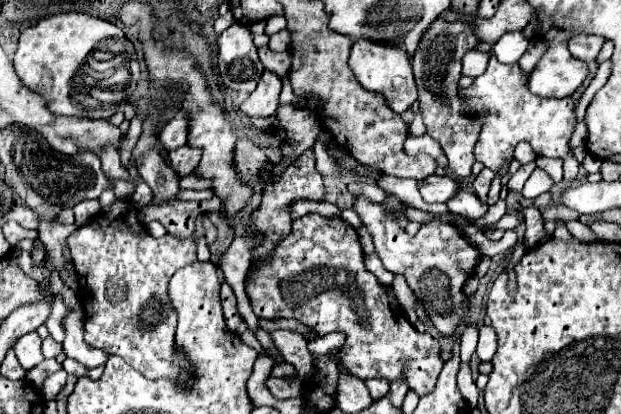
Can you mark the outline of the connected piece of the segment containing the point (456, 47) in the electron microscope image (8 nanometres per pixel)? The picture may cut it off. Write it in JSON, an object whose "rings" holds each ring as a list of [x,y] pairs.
{"rings":[[[443,16],[431,24],[427,30],[427,36],[423,36],[419,44],[419,52],[411,58],[415,82],[419,88],[419,110],[423,114],[423,122],[427,126],[427,134],[435,138],[447,160],[449,168],[457,178],[467,178],[471,174],[471,166],[475,162],[473,146],[479,136],[479,124],[475,120],[461,116],[463,100],[459,100],[459,78],[461,78],[461,58],[465,52],[469,52],[477,44],[477,36],[473,36],[469,22],[447,22]]]}

